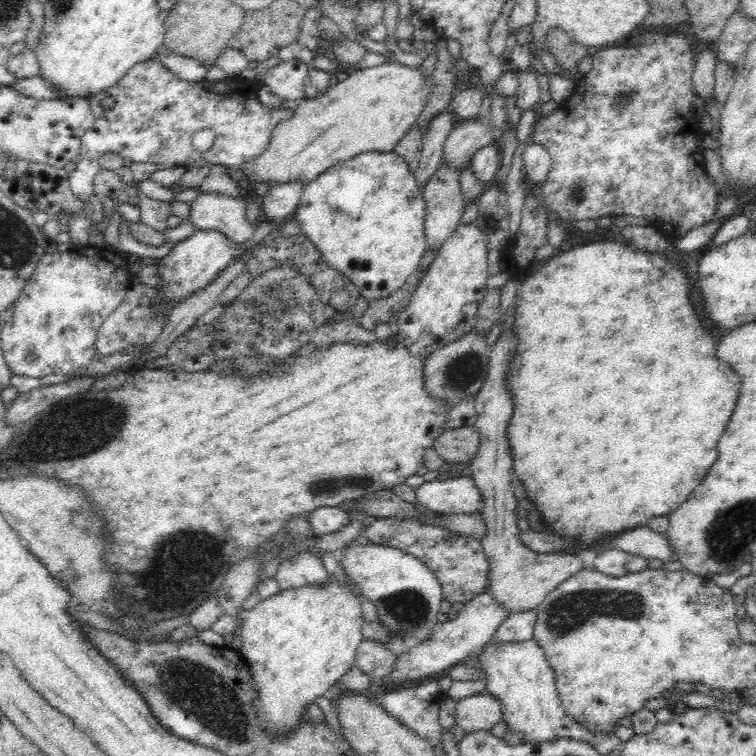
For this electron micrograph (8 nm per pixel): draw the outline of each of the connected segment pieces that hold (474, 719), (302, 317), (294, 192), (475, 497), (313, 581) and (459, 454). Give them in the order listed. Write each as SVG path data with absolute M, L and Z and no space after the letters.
M486 692L461 698L455 705L455 723L465 733L489 730L502 721L502 705Z
M286 263L255 276L243 292L233 300L233 303L224 305L224 313L215 322L198 325L190 332L179 336L168 347L166 358L169 359L170 368L182 372L199 372L208 369L208 366L216 360L232 358L232 356L259 357L262 355L268 359L282 359L308 343L316 332L316 328L322 327L325 323L327 316L328 309L320 300L316 289L292 263Z
M303 182L275 184L260 199L260 219L276 225L284 219L292 217L295 214L304 187Z
M467 471L460 477L434 478L415 488L418 502L437 514L473 514L481 506L481 492Z
M301 551L284 560L274 575L282 590L327 583L332 575L326 571L320 557Z
M462 426L454 429L445 429L434 442L433 450L448 464L467 463L478 453L480 434L476 427Z

